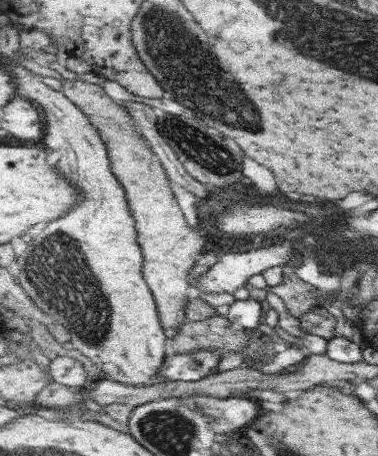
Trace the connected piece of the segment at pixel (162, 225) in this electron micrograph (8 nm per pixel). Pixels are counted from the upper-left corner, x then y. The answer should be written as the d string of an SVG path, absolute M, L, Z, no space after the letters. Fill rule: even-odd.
M62 79L62 91L99 130L107 143L107 150L113 164L113 172L127 190L127 200L137 222L138 243L144 257L144 278L147 279L154 298L164 332L168 338L176 335L186 316L186 305L193 294L188 284L188 275L196 270L192 254L204 248L203 232L186 225L184 212L170 188L171 182L159 156L146 144L146 138L139 132L133 116L120 103L112 100L100 85L81 80Z

